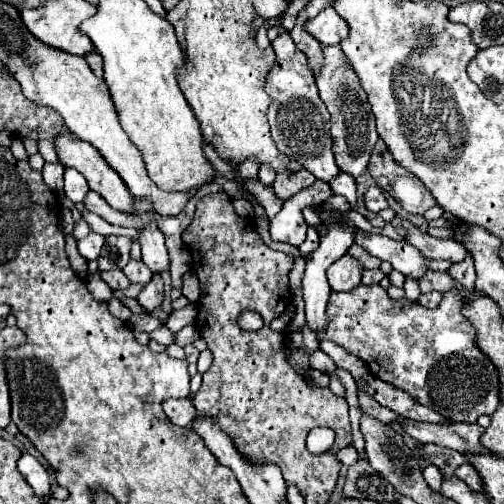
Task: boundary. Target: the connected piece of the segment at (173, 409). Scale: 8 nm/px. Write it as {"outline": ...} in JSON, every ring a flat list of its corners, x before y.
{"outline":[[167,399,163,403,163,409,169,421,179,427,189,427,195,419,195,407,191,399]]}

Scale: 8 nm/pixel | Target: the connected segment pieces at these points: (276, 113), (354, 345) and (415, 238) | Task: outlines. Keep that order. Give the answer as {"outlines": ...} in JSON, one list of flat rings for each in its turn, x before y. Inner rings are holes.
{"outlines":[[[281,29,279,37,273,41,273,49,277,55,277,61,267,75,265,89,273,97,273,103,267,111,267,121,271,125,271,135,277,145,277,149,291,157,291,161,299,161,303,169,311,171,317,179,329,183,339,175,339,167,335,165,335,157,331,151,331,121,329,113,319,99,315,77,311,69,307,69,307,57,299,49,295,49,295,43,291,41,289,31]],[[359,285,347,293,331,293,327,305,327,329,317,333,317,339,335,341,349,353,363,359,375,377,407,391,413,399,435,409,439,415,451,421,475,423,479,415,495,413,499,405,499,377,495,365,475,345,475,329,461,315,463,301,465,295,449,291,443,295,437,309,425,309,411,303,407,297,393,301,381,285]],[[399,217,399,225,405,229,405,241,419,249,429,259,451,259,455,263,463,261,467,255,463,243,455,239,435,239,429,233,423,233,405,217]]]}

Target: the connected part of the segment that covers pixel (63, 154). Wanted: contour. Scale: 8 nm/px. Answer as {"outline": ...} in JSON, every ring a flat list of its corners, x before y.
{"outline":[[69,131,59,133,59,135,53,139,53,143,55,143,55,149,57,149,57,155,59,155,61,165,77,169,77,171,87,179,89,187,91,187,93,191,97,191,113,209,123,211,123,213,131,213,131,211,133,211,133,199,131,199,131,193,129,193,127,185,123,183,123,179,119,177,119,173,115,173,115,169,111,169,111,167,107,165,107,161,103,159,103,155,101,155,93,145,77,139,77,137,75,137,73,133,69,133]]}

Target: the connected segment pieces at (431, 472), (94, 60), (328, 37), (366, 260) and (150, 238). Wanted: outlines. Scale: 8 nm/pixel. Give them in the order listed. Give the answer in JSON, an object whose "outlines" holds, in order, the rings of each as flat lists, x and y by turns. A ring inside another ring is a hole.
{"outlines":[[[427,465,425,471,423,471,423,477,425,477,427,485,429,485,433,491,439,491,439,489,441,489,443,475,441,475,441,471,439,471,435,465]],[[89,53,89,55,85,55,85,59,87,59,89,67,93,69,93,73,95,73,99,79,103,79,103,57,101,57,99,53]],[[327,7,317,17,309,19,303,29,323,45,337,45,349,35,347,23,335,13,333,7]],[[351,245,349,255,353,255,365,269,373,269,373,267,379,267,379,265,381,265,379,259,375,259,373,255,369,255,369,253,367,253,363,247,359,247,359,245]],[[155,219,143,229,139,229,139,243,141,243,141,253,143,253,143,263,153,271,153,273,163,273,169,271,169,255,165,247,165,237,159,231]]]}

